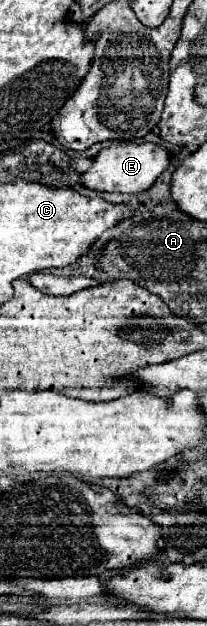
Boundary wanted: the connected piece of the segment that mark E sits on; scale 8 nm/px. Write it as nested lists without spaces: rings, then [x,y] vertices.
[[[114,141],[110,147],[102,149],[92,167],[80,175],[80,183],[86,189],[94,191],[118,191],[118,193],[140,193],[154,185],[154,181],[164,173],[170,163],[170,155],[166,149],[154,143],[128,143]]]

